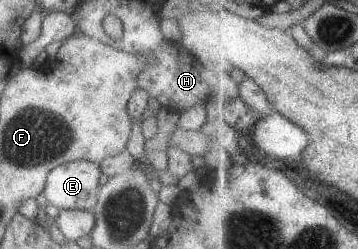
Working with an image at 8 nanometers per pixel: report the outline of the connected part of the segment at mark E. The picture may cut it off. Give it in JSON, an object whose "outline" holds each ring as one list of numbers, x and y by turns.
{"outline":[[74,160,53,167,46,174,42,195,58,210,91,210,97,204,99,164]]}

